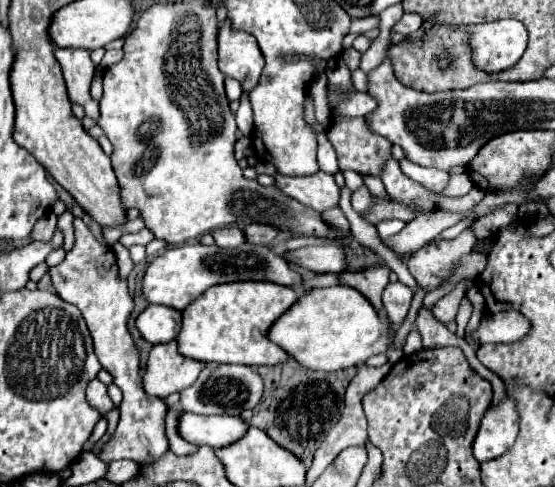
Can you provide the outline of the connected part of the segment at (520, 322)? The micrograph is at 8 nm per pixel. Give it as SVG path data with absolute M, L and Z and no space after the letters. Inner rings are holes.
M505 310L497 314L485 314L471 338L477 342L477 346L501 342L511 344L521 340L521 336L525 336L527 330L531 330L531 322L523 314L515 310Z

